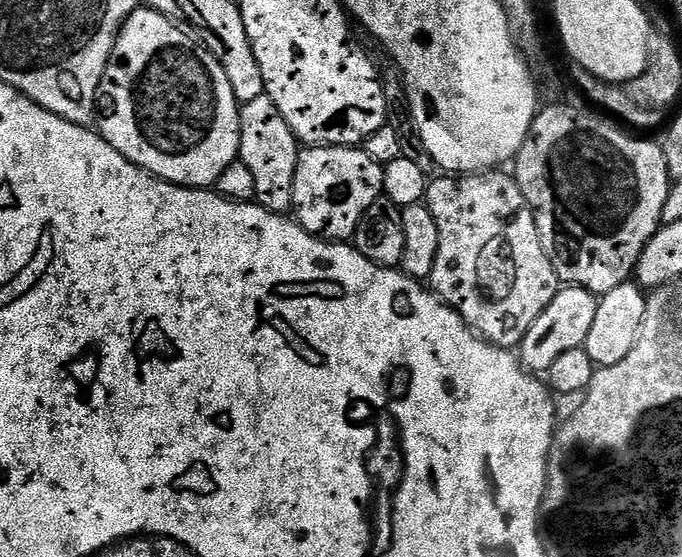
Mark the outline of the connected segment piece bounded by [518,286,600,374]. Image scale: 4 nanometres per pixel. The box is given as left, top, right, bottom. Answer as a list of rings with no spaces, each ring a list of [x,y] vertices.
[[[561,287],[560,293],[538,314],[538,322],[530,326],[524,341],[518,345],[518,359],[529,372],[546,374],[551,370],[554,362],[566,350],[584,347],[586,338],[590,334],[590,326],[594,326],[594,314],[598,314],[600,301],[597,296],[585,288]]]

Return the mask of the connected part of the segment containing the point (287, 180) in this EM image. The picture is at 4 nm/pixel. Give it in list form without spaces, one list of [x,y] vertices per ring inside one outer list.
[[[266,95],[254,98],[254,102],[246,102],[240,105],[240,155],[239,160],[246,162],[250,169],[256,186],[255,203],[261,204],[266,210],[288,214],[293,211],[292,195],[294,194],[294,174],[298,166],[302,148],[296,139],[296,135],[286,126],[286,118],[278,114],[278,106],[270,102]]]

